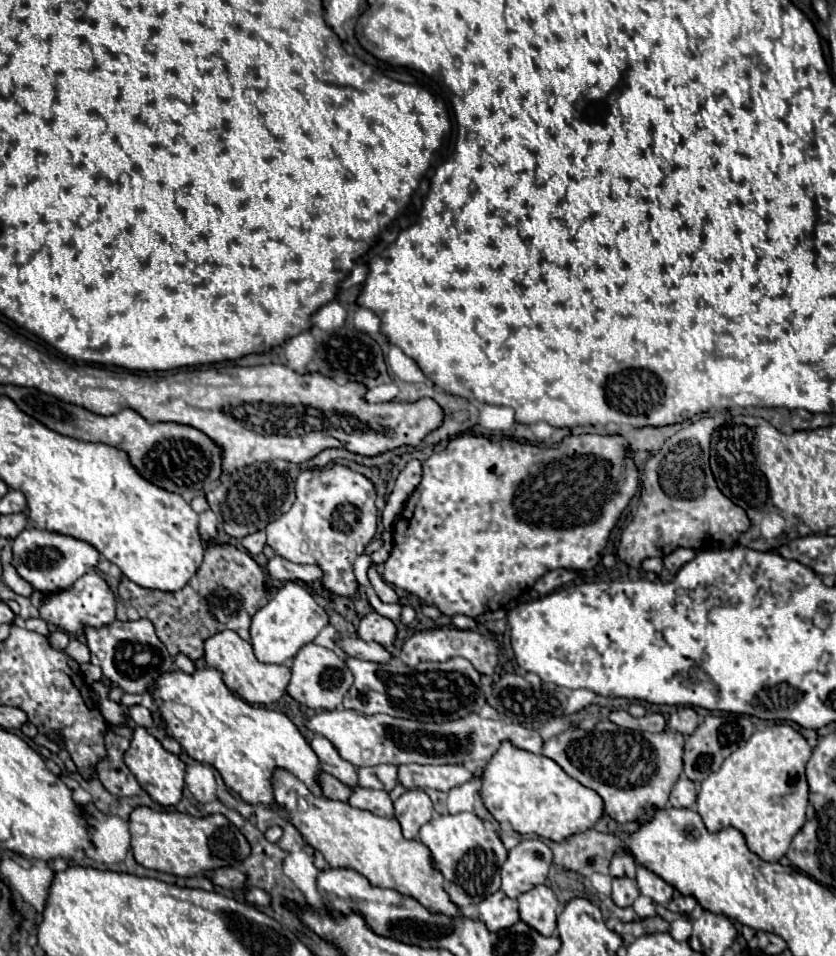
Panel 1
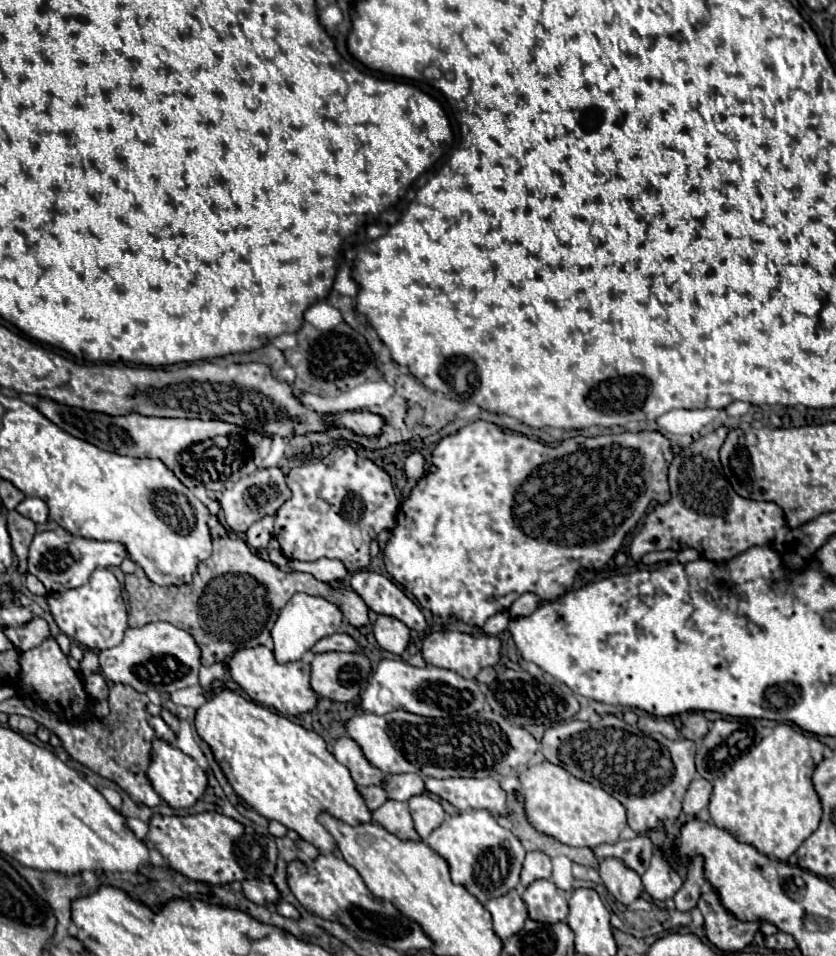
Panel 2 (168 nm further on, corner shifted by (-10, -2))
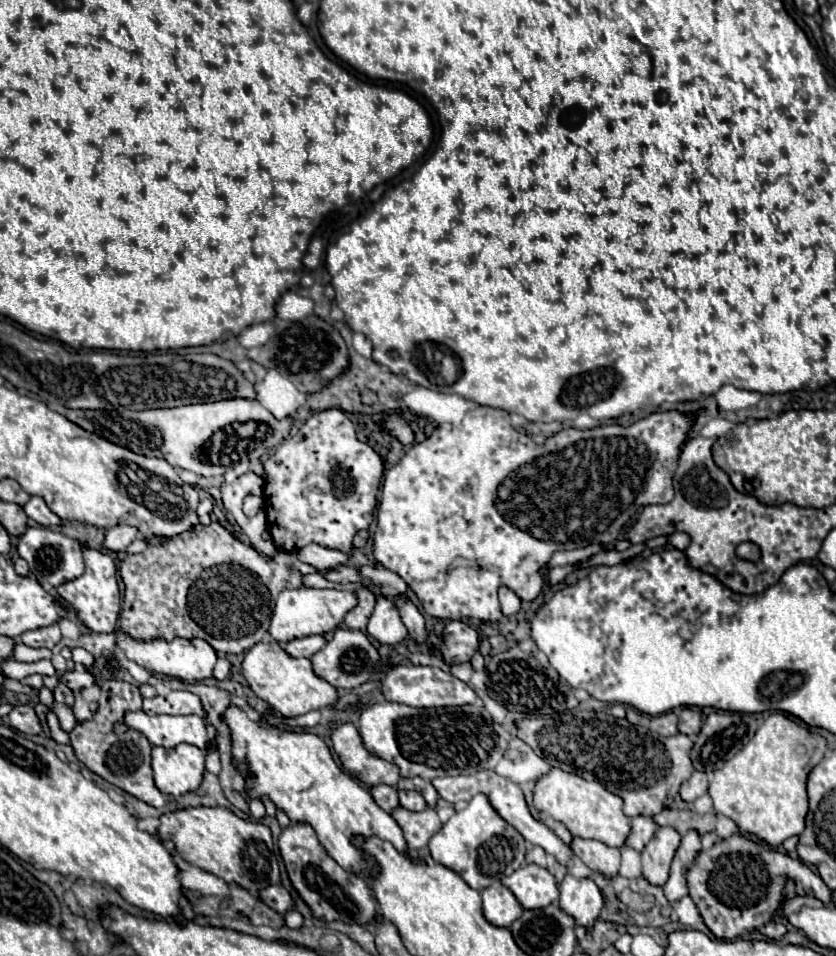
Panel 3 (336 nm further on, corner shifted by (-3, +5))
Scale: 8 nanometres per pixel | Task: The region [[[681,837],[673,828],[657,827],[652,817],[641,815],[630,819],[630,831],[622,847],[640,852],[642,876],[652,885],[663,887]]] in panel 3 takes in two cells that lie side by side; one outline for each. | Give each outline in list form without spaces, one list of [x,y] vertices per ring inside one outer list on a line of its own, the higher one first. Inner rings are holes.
[[[641,815],[630,819],[630,831],[622,847],[632,848],[641,853],[649,840],[653,838],[656,829],[658,827],[652,817]]]
[[[658,827],[641,852],[642,876],[654,886],[663,887],[670,876],[673,858],[680,846],[681,837],[673,828]]]

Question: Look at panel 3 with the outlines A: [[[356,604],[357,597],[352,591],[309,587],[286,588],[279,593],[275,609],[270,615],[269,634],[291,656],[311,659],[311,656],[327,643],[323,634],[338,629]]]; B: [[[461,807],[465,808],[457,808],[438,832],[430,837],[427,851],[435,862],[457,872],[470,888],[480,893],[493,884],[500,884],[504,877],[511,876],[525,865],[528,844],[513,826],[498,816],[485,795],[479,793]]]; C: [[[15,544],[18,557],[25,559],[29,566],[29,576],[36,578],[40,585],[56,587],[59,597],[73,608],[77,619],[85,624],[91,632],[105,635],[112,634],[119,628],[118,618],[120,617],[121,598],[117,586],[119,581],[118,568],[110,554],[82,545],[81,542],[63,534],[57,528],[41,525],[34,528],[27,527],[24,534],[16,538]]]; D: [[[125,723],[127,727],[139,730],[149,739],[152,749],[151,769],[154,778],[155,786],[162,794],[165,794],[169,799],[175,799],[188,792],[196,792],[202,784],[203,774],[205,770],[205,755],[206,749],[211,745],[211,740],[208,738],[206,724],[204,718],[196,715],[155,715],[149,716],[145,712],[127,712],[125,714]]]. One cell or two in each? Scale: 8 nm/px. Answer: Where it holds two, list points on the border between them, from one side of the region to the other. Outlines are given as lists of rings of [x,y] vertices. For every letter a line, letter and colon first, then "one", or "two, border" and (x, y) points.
A: two, border (322, 635), (306, 635), (291, 639), (282, 645)
B: one
C: two, border (85, 546), (82, 550), (84, 558), (83, 573), (69, 581), (64, 581), (56, 587)
D: two, border (151, 746), (173, 747), (178, 743), (185, 742), (197, 745), (205, 751)

